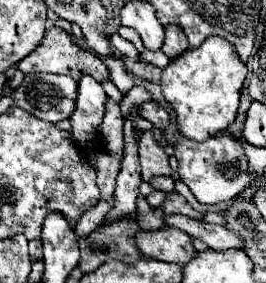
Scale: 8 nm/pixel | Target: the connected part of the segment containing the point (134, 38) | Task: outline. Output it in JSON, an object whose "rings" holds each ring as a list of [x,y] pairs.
{"rings":[[[120,26],[118,29],[118,33],[121,36],[121,38],[125,38],[125,40],[129,40],[139,52],[143,52],[145,50],[145,46],[143,46],[143,40],[139,38],[139,34],[133,30],[133,28]]]}

